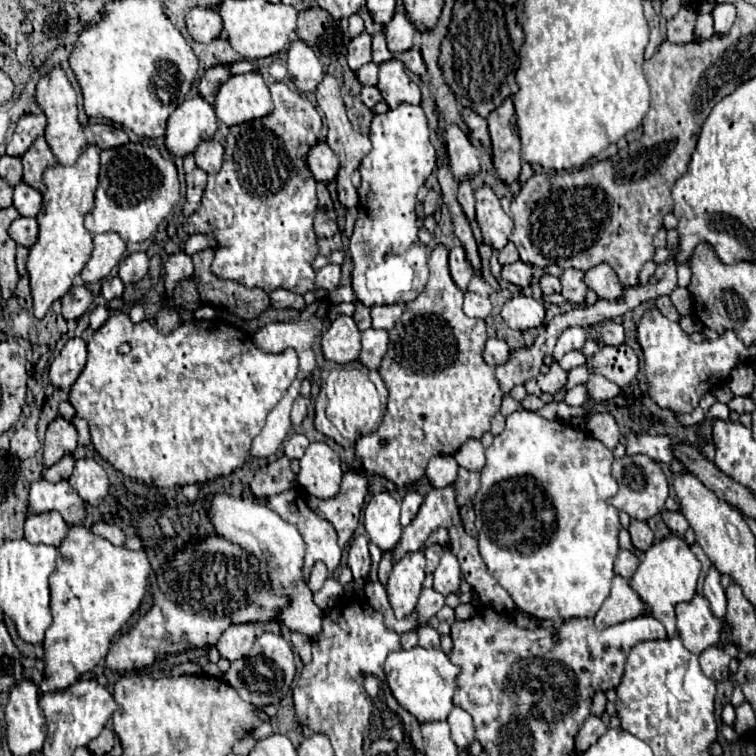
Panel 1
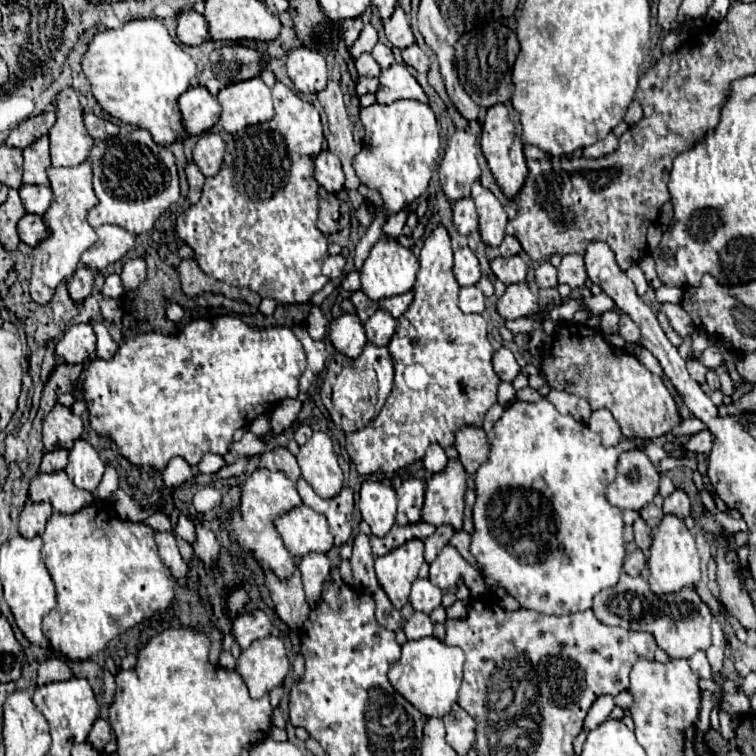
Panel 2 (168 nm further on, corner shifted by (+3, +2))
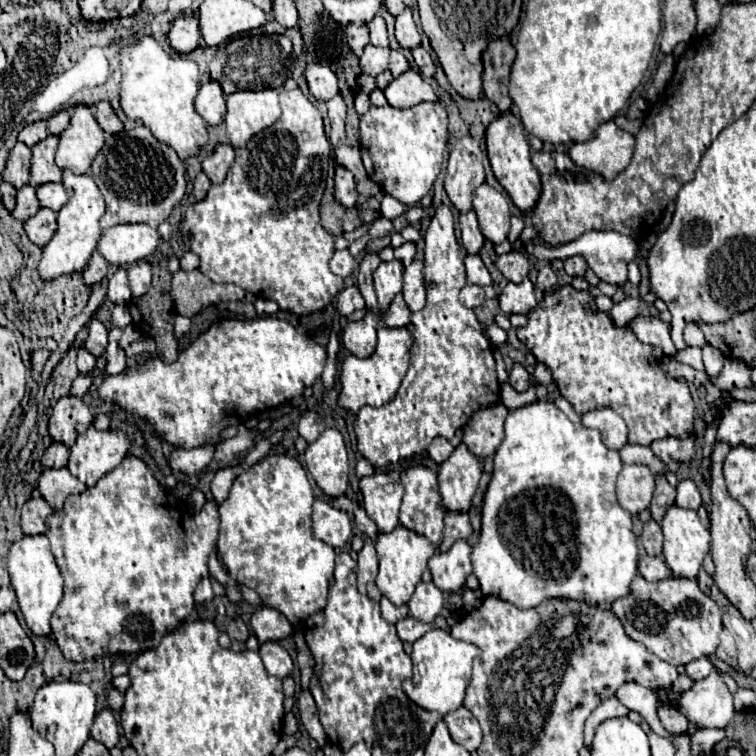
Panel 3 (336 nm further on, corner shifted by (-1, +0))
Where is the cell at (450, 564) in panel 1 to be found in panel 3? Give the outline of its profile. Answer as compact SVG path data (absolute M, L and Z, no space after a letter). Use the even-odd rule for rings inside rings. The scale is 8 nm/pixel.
M456 540L448 552L436 552L428 560L434 584L442 592L462 592L466 578L472 574L472 546L466 540Z

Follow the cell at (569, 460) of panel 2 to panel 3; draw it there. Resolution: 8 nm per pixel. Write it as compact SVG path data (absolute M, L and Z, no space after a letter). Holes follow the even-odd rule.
M532 402L532 404L526 404L526 406L520 406L520 408L512 410L508 414L508 418L506 418L504 428L506 428L506 436L504 436L502 444L496 450L492 480L490 480L488 490L486 490L486 496L484 496L480 542L472 550L472 566L474 566L476 578L480 580L482 594L484 596L502 598L502 600L514 604L520 610L534 608L534 606L538 606L540 602L544 602L548 598L586 600L588 604L596 604L596 606L606 604L606 608L614 600L624 598L628 592L632 592L632 580L638 574L638 544L636 544L636 536L632 532L632 516L616 500L616 478L618 478L618 474L622 470L622 462L620 462L618 452L608 450L602 444L600 432L596 432L592 428L586 428L582 424L570 422L568 416L560 408L556 408L556 404L552 404L552 402ZM570 504L572 504L572 510L574 510L576 536L574 536L574 530L570 530Z

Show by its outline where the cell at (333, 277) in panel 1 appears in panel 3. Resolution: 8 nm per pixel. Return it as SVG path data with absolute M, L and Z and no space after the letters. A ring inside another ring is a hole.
M336 250L334 256L332 256L332 260L330 260L332 272L338 274L338 276L342 276L342 278L348 276L348 274L352 274L354 264L356 264L356 260L354 260L354 256L348 250Z

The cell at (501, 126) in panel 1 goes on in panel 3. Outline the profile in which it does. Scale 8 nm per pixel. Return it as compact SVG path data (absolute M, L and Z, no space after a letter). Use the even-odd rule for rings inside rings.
M514 114L498 116L486 130L486 146L494 176L498 178L500 186L508 192L508 196L520 208L520 212L530 212L536 206L536 200L540 198L542 184L540 184L540 174L530 162L530 146L524 136L522 122Z

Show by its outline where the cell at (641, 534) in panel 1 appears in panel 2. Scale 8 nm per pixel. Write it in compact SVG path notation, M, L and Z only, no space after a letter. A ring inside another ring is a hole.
M638 518L634 522L634 542L638 544L638 548L642 552L648 552L650 544L652 544L652 528L642 518Z

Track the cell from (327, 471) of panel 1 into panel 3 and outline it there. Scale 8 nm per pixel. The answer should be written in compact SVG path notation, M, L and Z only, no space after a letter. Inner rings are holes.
M326 428L316 442L306 448L306 468L322 492L336 498L348 488L348 452L342 434Z

